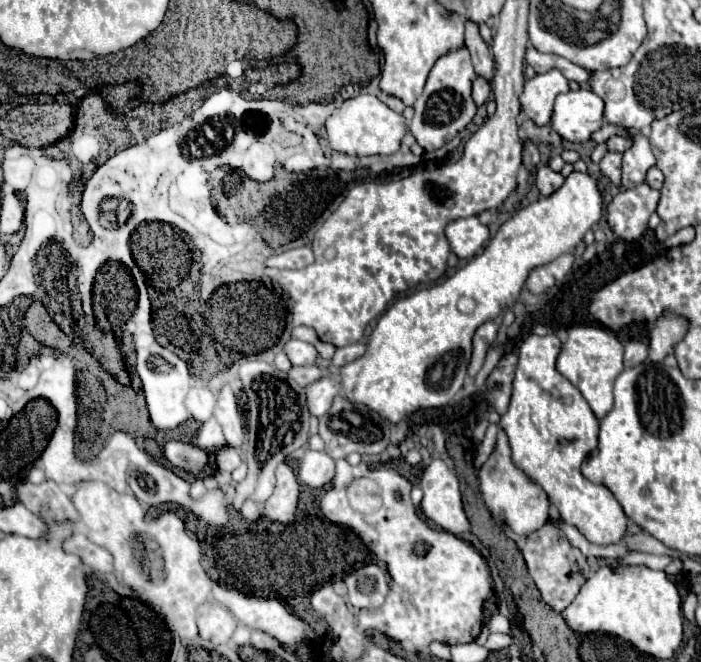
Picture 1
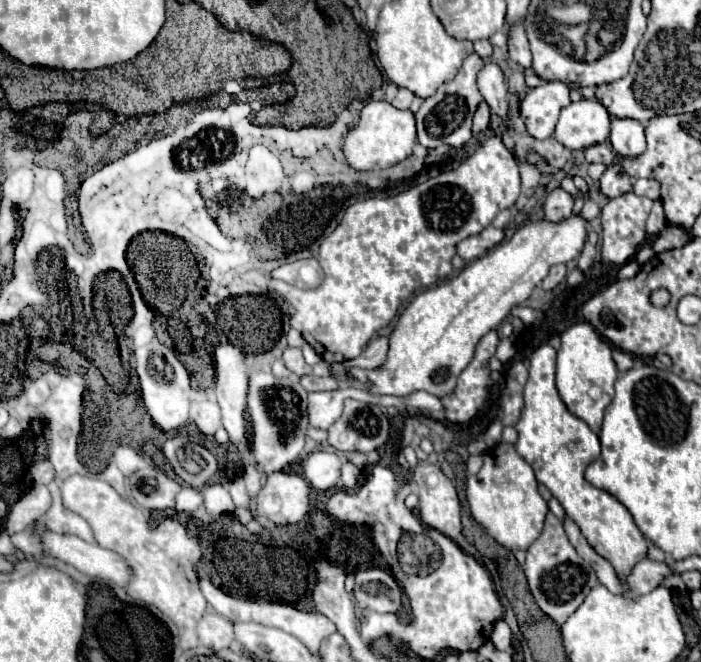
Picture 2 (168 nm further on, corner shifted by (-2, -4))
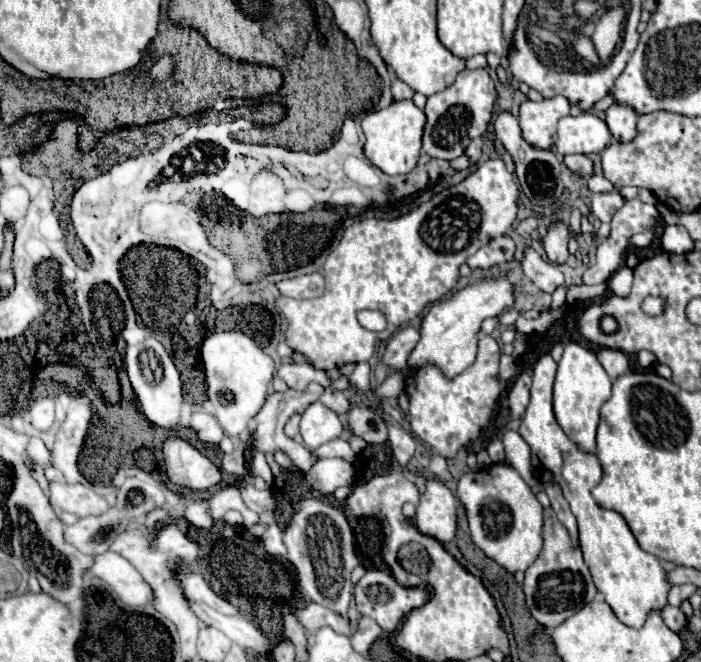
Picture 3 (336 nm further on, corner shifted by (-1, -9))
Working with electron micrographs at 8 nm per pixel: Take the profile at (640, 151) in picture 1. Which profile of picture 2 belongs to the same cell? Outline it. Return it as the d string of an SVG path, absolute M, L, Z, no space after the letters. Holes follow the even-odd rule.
M611 118L611 144L619 156L639 156L647 146L643 124L633 118Z

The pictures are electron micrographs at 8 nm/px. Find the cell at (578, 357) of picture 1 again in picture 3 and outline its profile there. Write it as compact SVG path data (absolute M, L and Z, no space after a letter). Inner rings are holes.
M576 341L566 343L564 355L558 363L556 383L554 383L554 415L564 429L564 433L582 449L596 451L596 427L598 427L598 411L602 403L612 393L612 381L600 361L596 359L596 351L582 347Z

